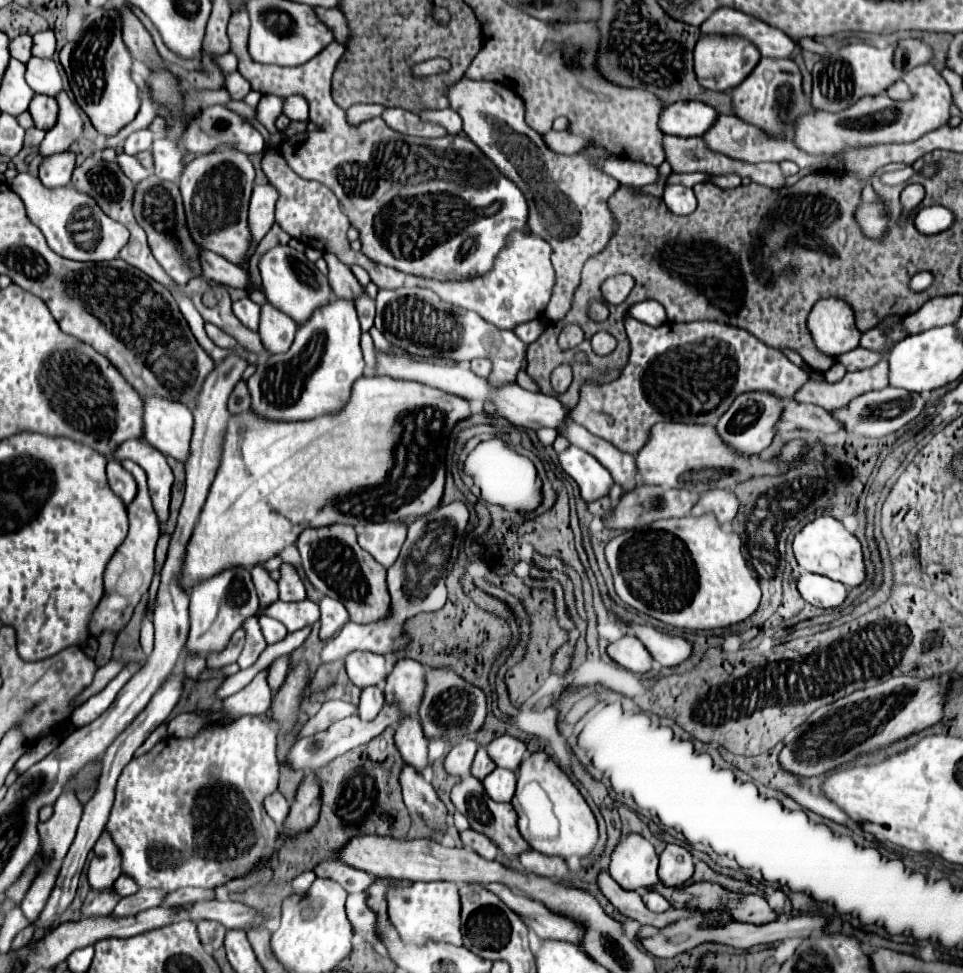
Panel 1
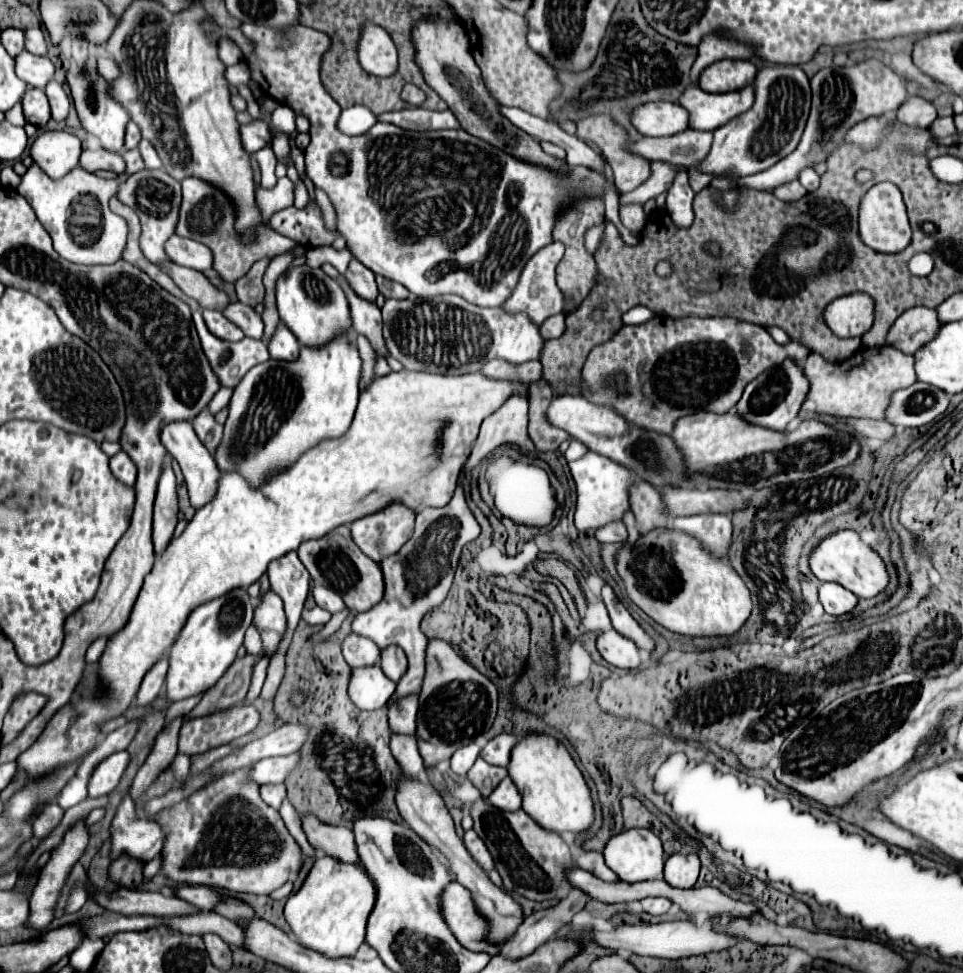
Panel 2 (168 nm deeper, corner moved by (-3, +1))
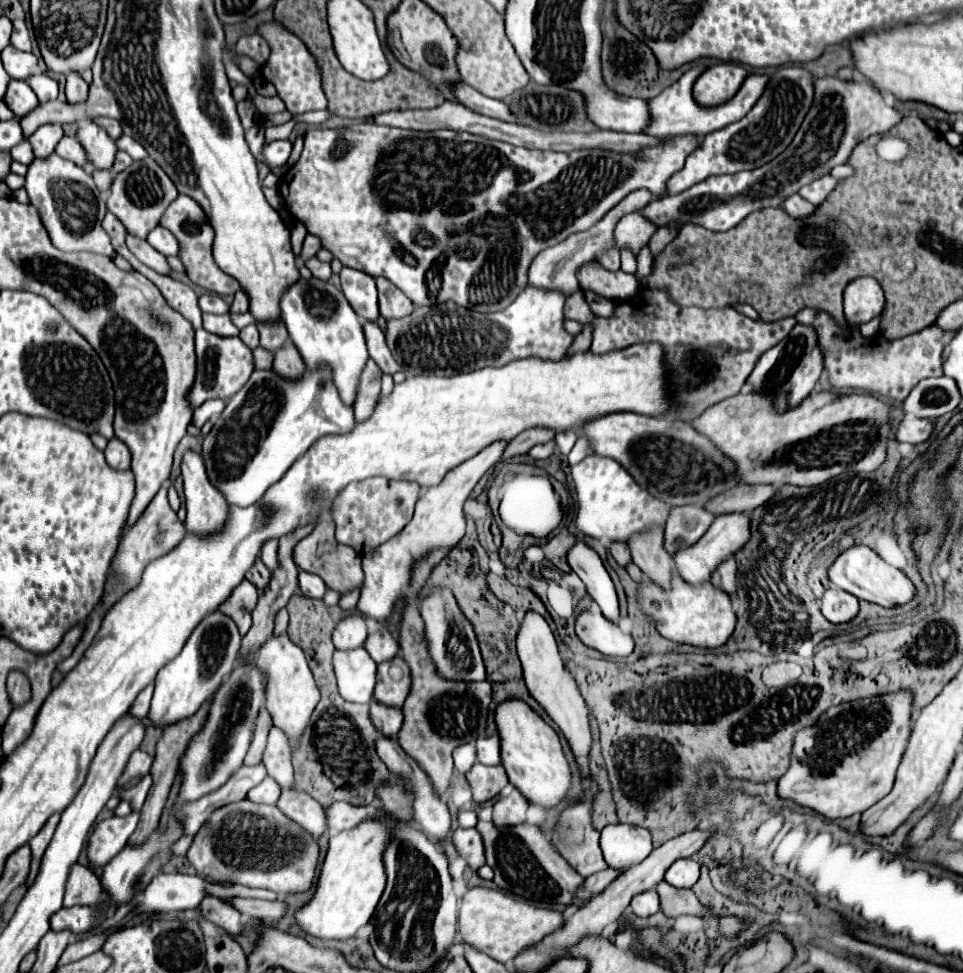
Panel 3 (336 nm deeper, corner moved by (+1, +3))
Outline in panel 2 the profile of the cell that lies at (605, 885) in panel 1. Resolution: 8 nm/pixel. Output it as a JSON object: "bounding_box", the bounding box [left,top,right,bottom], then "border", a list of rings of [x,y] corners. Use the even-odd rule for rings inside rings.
{"bounding_box":[575,851,619,883],"border":[[[581,851],[581,857],[577,859],[575,865],[581,867],[581,869],[585,869],[585,871],[589,871],[589,873],[593,873],[595,877],[599,877],[599,879],[603,879],[603,881],[607,881],[607,883],[619,881],[619,877],[605,865],[601,853],[595,853],[595,851],[585,853],[585,851]]]}

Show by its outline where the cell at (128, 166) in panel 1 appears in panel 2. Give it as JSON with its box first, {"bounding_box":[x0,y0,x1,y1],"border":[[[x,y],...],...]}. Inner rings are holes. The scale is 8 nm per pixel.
{"bounding_box":[79,149,125,173],"border":[[[85,149],[81,153],[81,159],[79,159],[79,165],[87,171],[99,171],[99,169],[109,169],[109,171],[115,171],[115,173],[123,173],[125,171],[125,161],[119,153],[111,153],[111,151],[105,151],[105,149]]]}

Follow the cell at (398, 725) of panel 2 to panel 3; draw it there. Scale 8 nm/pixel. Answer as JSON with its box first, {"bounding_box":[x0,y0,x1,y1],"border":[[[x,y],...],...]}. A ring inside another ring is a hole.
{"bounding_box":[375,655,411,707],"border":[[[397,655],[393,661],[385,661],[377,665],[377,685],[375,699],[385,705],[401,707],[411,689],[411,675],[407,663]]]}

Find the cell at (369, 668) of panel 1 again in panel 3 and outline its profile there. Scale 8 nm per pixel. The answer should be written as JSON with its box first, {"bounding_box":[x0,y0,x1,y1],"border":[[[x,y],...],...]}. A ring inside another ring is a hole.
{"bounding_box":[333,613,367,649],"border":[[[359,613],[343,617],[333,629],[333,643],[337,649],[363,647],[365,639],[367,639],[367,625]]]}

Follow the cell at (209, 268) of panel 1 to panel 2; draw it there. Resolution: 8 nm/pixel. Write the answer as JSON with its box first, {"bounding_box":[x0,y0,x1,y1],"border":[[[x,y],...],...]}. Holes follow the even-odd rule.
{"bounding_box":[165,235,213,271],"border":[[[173,235],[165,243],[165,253],[173,263],[183,267],[191,267],[197,271],[207,271],[213,267],[213,253],[209,251],[209,247],[193,239],[183,239],[179,235]]]}

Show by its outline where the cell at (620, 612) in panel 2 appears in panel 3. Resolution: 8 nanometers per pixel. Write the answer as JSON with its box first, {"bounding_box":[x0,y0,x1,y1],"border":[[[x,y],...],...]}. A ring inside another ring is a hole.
{"bounding_box":[567,541,619,621],"border":[[[577,541],[567,553],[567,563],[569,563],[571,571],[577,573],[577,577],[585,583],[587,593],[601,607],[603,615],[609,621],[619,621],[617,593],[615,593],[609,573],[603,567],[603,561],[595,553],[595,549],[585,545],[583,541]]]}

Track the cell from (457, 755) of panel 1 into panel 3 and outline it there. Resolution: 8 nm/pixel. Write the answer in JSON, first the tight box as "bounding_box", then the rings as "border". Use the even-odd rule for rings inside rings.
{"bounding_box":[453,743,477,773],"border":[[[465,743],[465,745],[457,747],[453,751],[453,759],[455,759],[455,769],[459,773],[467,773],[475,765],[475,761],[477,761],[477,757],[475,757],[475,745],[473,743]]]}

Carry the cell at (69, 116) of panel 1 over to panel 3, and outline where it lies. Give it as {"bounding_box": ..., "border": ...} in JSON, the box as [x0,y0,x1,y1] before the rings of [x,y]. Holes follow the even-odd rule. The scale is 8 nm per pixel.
{"bounding_box":[27,73,57,103],"border":[[[35,73],[33,77],[29,77],[29,81],[27,81],[29,85],[31,85],[31,89],[35,91],[35,95],[37,95],[37,99],[41,101],[41,103],[45,103],[45,101],[51,101],[51,99],[57,99],[57,81],[53,81],[49,75],[45,75],[45,73]]]}

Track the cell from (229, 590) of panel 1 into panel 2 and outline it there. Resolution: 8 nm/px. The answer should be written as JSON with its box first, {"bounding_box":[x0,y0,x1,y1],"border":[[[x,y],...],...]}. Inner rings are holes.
{"bounding_box":[165,587,255,701],"border":[[[239,587],[191,611],[169,655],[169,673],[165,687],[171,701],[181,701],[201,691],[207,691],[219,681],[219,677],[235,661],[237,649],[243,645],[243,635],[251,625],[253,609],[255,599],[247,593],[247,589]]]}

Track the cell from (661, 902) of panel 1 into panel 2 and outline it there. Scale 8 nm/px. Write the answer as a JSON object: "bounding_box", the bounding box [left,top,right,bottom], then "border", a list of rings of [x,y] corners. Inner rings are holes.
{"bounding_box":[641,897,671,915],"border":[[[649,897],[649,899],[643,899],[641,901],[641,907],[649,915],[663,915],[663,913],[669,911],[671,901],[665,899],[665,897]]]}

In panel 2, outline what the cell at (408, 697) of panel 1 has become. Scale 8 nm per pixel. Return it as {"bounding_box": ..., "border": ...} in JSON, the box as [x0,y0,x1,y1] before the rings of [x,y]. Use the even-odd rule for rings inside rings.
{"bounding_box":[381,647,407,681],"border":[[[387,647],[381,651],[381,669],[391,681],[399,681],[407,671],[405,653],[399,647]]]}

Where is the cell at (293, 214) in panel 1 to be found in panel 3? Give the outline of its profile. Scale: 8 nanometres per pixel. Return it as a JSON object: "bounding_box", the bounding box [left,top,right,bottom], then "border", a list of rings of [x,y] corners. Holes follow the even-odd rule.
{"bounding_box":[375,277,415,321],"border":[[[377,277],[375,283],[377,283],[377,291],[379,291],[379,311],[385,321],[401,319],[401,317],[407,317],[409,313],[413,313],[413,309],[415,309],[413,303],[391,281],[387,281],[385,277]]]}

